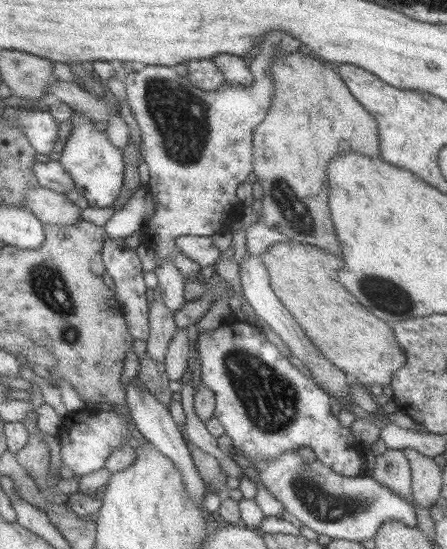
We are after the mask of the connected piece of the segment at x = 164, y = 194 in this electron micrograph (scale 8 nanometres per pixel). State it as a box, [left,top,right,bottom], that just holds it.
[123,30,302,279]

